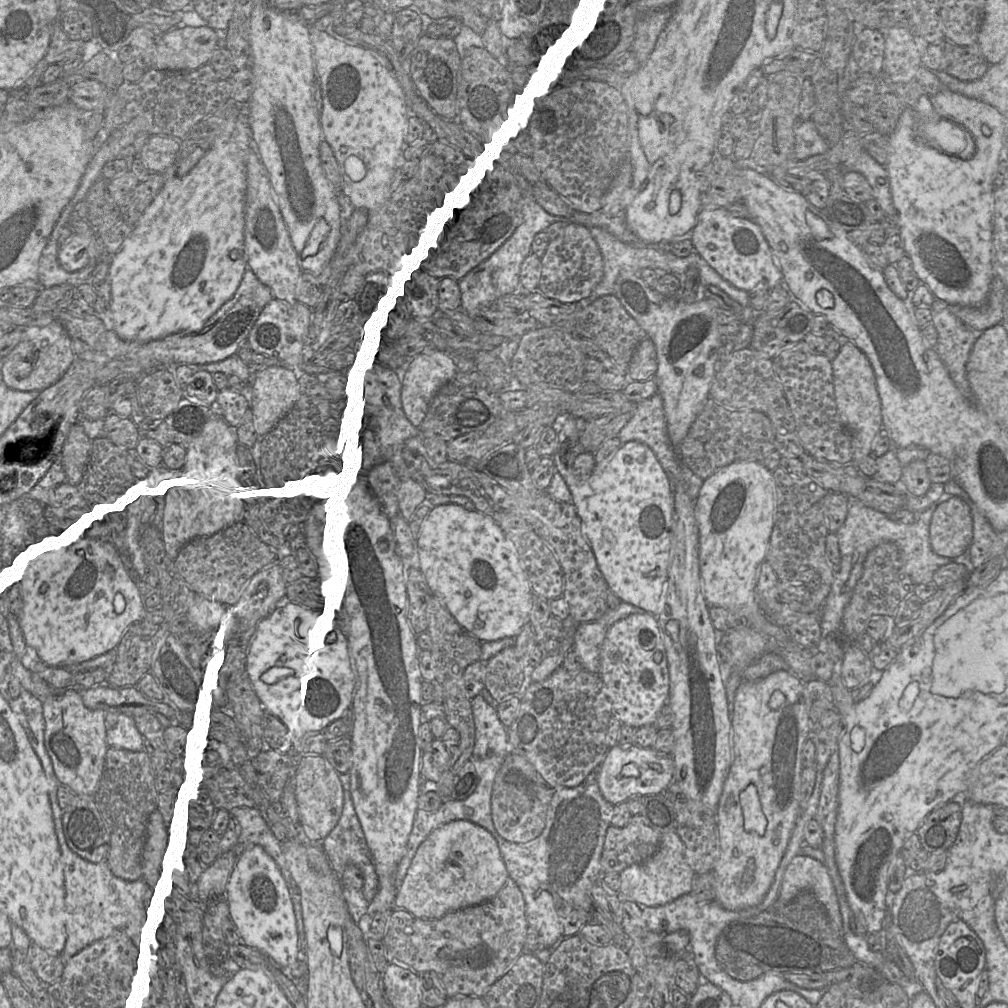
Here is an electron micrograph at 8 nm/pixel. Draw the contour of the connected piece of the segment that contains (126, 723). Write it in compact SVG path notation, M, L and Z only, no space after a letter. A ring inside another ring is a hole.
M118 714L115 725L109 724L111 747L126 747L131 750L151 749L145 736L140 732L131 714Z

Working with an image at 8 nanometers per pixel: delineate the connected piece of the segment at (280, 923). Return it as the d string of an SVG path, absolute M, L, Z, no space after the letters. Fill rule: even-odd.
M257 845L253 846L249 849L246 849L246 851L244 851L239 856L227 880L223 893L223 899L226 901L228 906L229 919L231 923L234 925L237 933L241 937L243 944L262 952L264 955L269 957L276 965L284 969L290 967L297 961L298 937L297 937L296 921L293 912L293 906L292 906L291 898L289 897L289 888L287 887L287 884L279 870L279 867L276 865L274 860L268 854L266 854L266 852L263 850L262 847Z

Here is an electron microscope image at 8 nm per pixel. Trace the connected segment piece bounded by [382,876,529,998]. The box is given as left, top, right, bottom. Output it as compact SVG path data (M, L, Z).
M510 878L490 900L452 911L439 919L421 919L404 909L394 909L383 938L389 963L400 963L419 974L436 972L449 998L483 995L525 951L529 931L524 896Z

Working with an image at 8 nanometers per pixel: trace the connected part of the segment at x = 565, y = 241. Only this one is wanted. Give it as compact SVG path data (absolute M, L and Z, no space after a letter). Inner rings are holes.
M561 220L556 233L548 239L545 253L540 257L540 276L536 290L561 303L576 303L589 294L601 276L600 256L587 228L571 220Z

